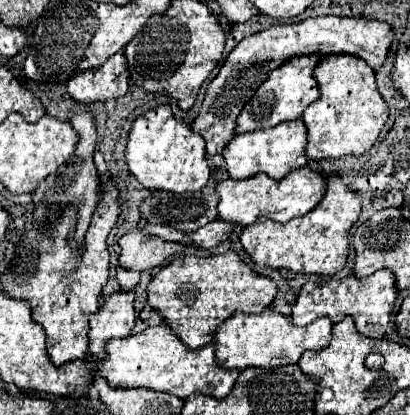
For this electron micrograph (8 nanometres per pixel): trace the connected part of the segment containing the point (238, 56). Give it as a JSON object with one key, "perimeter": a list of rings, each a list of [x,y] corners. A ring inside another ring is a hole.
{"perimeter":[[[318,16],[306,18],[296,24],[278,24],[258,34],[246,36],[228,56],[224,66],[220,68],[218,76],[208,84],[204,104],[192,122],[192,128],[206,140],[208,154],[222,154],[226,144],[234,138],[236,118],[244,104],[254,96],[254,90],[268,78],[268,74],[278,68],[286,58],[298,54],[314,54],[320,52],[322,56],[328,54],[352,54],[378,72],[384,64],[390,44],[394,40],[394,32],[390,24],[370,20],[370,18],[346,18],[346,16]]]}

